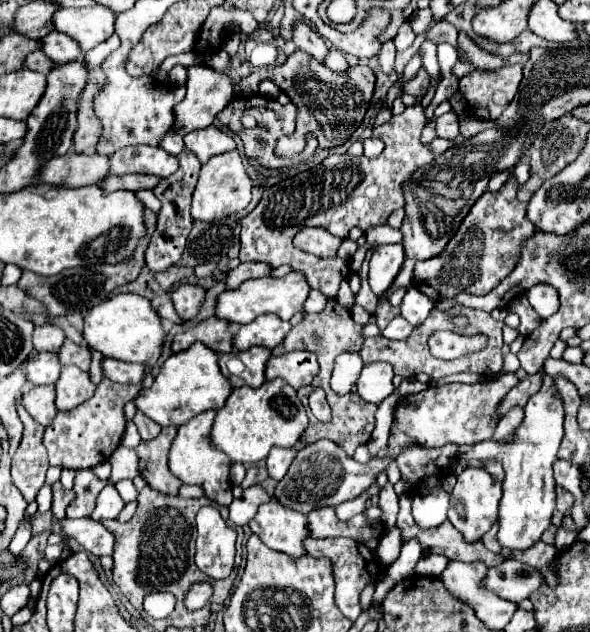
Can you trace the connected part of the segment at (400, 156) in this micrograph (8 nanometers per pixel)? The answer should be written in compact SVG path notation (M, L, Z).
M416 102L414 106L406 108L400 116L392 116L388 122L380 124L374 128L374 136L380 136L386 144L384 152L378 158L352 158L348 164L344 166L334 166L328 168L324 164L320 164L318 168L310 168L302 174L296 174L292 178L286 178L270 188L264 190L258 206L246 216L242 218L242 234L240 234L240 262L266 262L272 268L278 268L282 264L292 266L294 270L302 272L308 276L308 284L312 284L312 288L320 290L326 298L334 298L338 292L338 268L304 268L304 252L294 250L292 246L292 238L296 236L296 232L300 232L306 226L323 227L329 232L345 239L350 226L358 226L362 232L366 232L372 226L382 226L386 224L386 218L396 210L404 206L404 198L402 198L402 190L400 184L420 166L430 164L436 154L430 150L430 144L422 144L420 140L420 132L426 126L426 114L424 114L424 106L420 102Z

